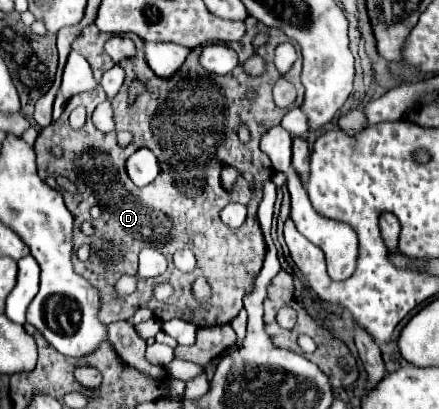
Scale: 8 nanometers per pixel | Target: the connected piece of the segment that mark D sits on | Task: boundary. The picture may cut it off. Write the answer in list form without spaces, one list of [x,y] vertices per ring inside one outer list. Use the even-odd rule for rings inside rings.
[[[247,17],[245,21],[247,33],[239,43],[233,43],[233,49],[239,55],[239,67],[235,67],[231,73],[225,77],[207,73],[199,65],[199,53],[201,49],[193,49],[191,55],[187,57],[185,65],[169,79],[157,77],[151,67],[145,63],[145,53],[143,53],[143,39],[139,35],[127,33],[135,45],[137,45],[137,55],[133,59],[119,61],[119,65],[125,69],[125,83],[119,89],[119,93],[113,97],[111,107],[115,111],[115,131],[103,133],[93,127],[91,123],[91,113],[93,109],[107,99],[105,91],[101,85],[97,85],[93,91],[79,93],[69,99],[63,115],[53,121],[49,127],[43,127],[39,131],[39,137],[35,141],[35,153],[37,153],[37,169],[39,177],[45,179],[53,189],[57,189],[55,177],[57,175],[67,175],[79,189],[75,197],[69,197],[69,193],[63,193],[65,205],[71,211],[75,225],[81,225],[83,221],[91,221],[89,217],[89,205],[91,201],[97,203],[103,211],[103,215],[95,221],[91,221],[95,233],[91,237],[83,235],[79,227],[73,229],[73,243],[75,249],[81,243],[89,243],[91,255],[85,263],[73,263],[75,271],[89,279],[93,287],[99,289],[101,295],[101,311],[99,319],[103,323],[113,323],[113,321],[129,321],[133,313],[139,307],[149,307],[159,321],[167,319],[185,319],[189,323],[195,323],[197,327],[211,327],[211,325],[227,325],[231,319],[239,313],[243,307],[241,297],[245,293],[245,277],[253,277],[259,267],[262,267],[266,248],[263,243],[263,235],[257,223],[257,201],[253,197],[251,185],[239,175],[233,189],[225,189],[221,181],[221,167],[233,167],[237,171],[249,171],[259,187],[259,183],[267,181],[273,173],[269,157],[261,153],[259,149],[259,139],[265,131],[271,127],[279,125],[285,113],[291,107],[299,107],[303,101],[303,85],[299,81],[301,73],[301,61],[295,61],[293,67],[281,75],[275,65],[273,65],[273,51],[279,43],[287,41],[287,37],[281,31],[269,29],[263,23],[259,23],[255,17]],[[257,33],[267,33],[269,41],[261,45],[259,49],[253,47],[253,37]],[[253,53],[259,53],[265,57],[269,69],[265,75],[251,79],[243,71],[243,61],[251,57]],[[279,77],[285,77],[291,81],[297,89],[297,99],[291,107],[277,107],[271,97],[271,89]],[[133,79],[143,79],[147,83],[147,93],[141,95],[133,105],[127,103],[127,87]],[[247,91],[255,91],[257,97],[251,101],[251,125],[249,129],[249,143],[239,141],[239,125],[245,121],[245,111],[243,107],[247,105]],[[75,105],[85,105],[87,107],[87,123],[83,129],[73,131],[69,127],[69,113],[75,109]],[[127,129],[133,131],[135,141],[131,147],[121,149],[117,145],[115,133]],[[51,147],[63,147],[65,157],[63,159],[53,159],[51,157]],[[139,147],[147,147],[155,153],[155,157],[161,163],[161,173],[159,179],[153,183],[137,189],[133,181],[129,179],[125,171],[125,161],[133,151]],[[227,203],[243,203],[247,205],[247,219],[239,229],[231,229],[221,223],[219,213]],[[143,247],[157,247],[167,259],[169,259],[169,269],[167,273],[155,277],[155,279],[139,279],[137,291],[127,297],[127,299],[115,299],[113,295],[113,283],[123,275],[123,273],[137,273],[137,255]],[[189,247],[195,257],[197,257],[197,267],[193,273],[181,273],[173,267],[171,257],[175,251]],[[195,277],[215,277],[215,287],[213,295],[207,303],[199,303],[191,297],[191,283]],[[159,283],[169,283],[173,287],[173,295],[165,301],[157,301],[153,297],[153,287]]]

